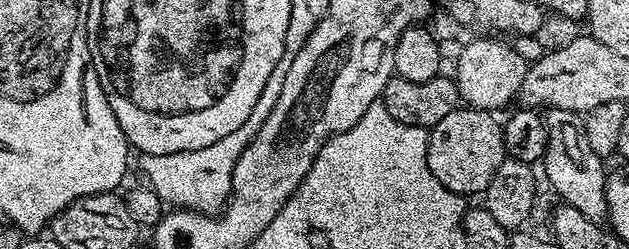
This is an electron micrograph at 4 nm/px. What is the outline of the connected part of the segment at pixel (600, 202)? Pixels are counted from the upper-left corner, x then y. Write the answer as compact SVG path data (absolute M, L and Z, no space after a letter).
M550 108L544 113L547 126L547 150L543 167L549 184L561 195L564 203L570 204L579 214L583 214L591 222L599 225L606 223L609 207L607 206L606 161L595 150L591 150L591 142L587 142L585 121L578 113L571 110Z

